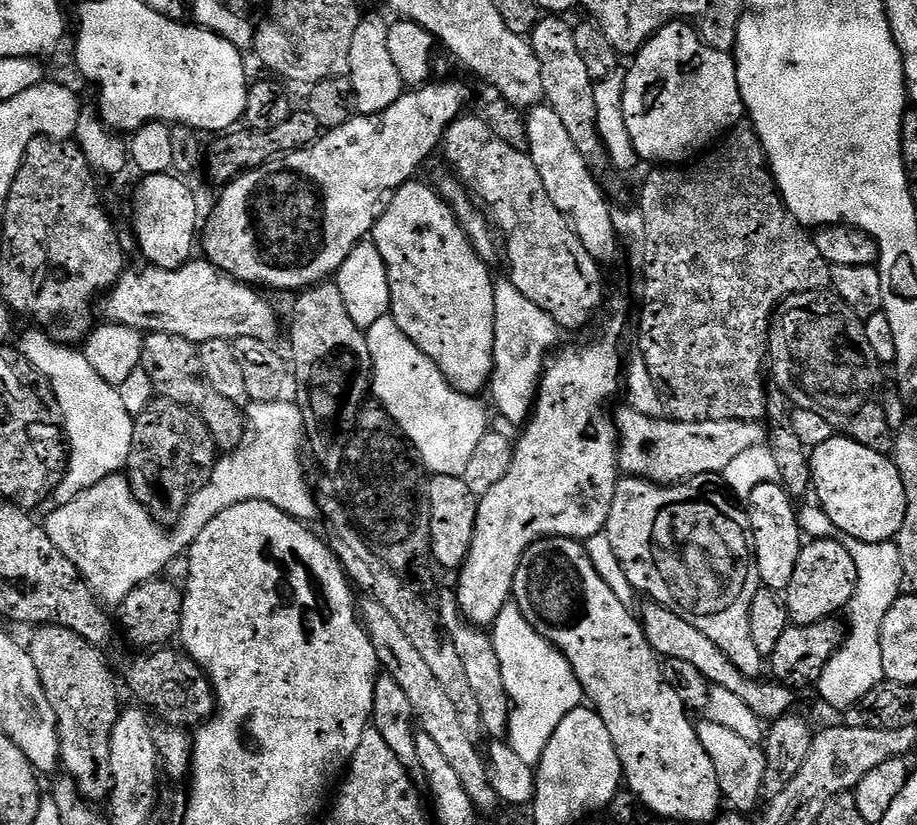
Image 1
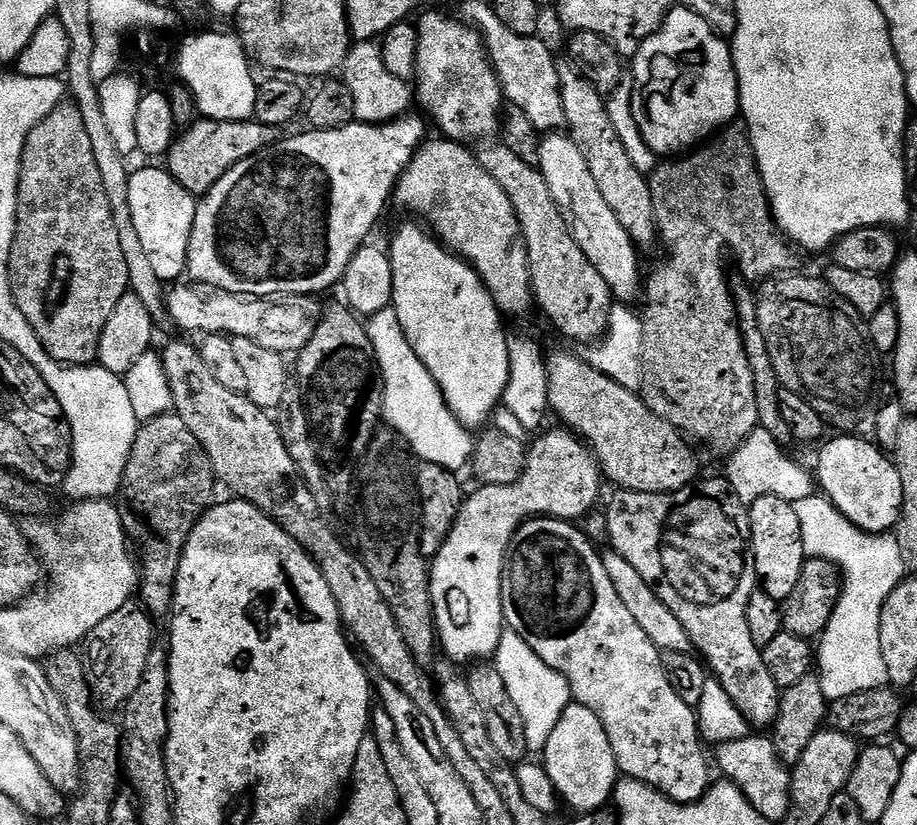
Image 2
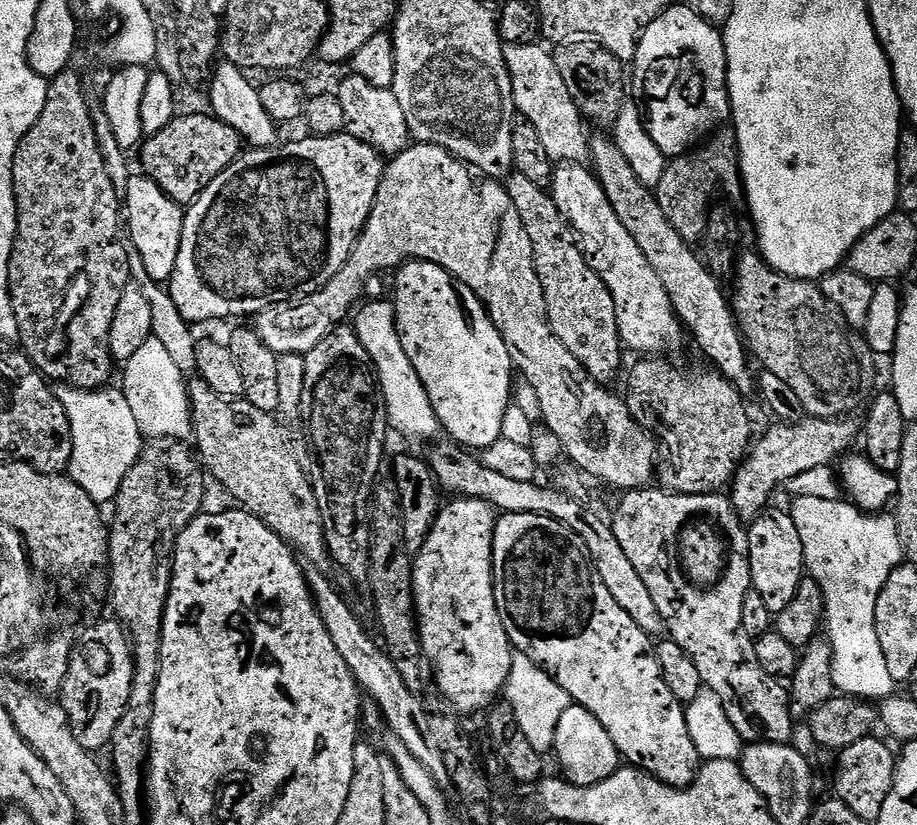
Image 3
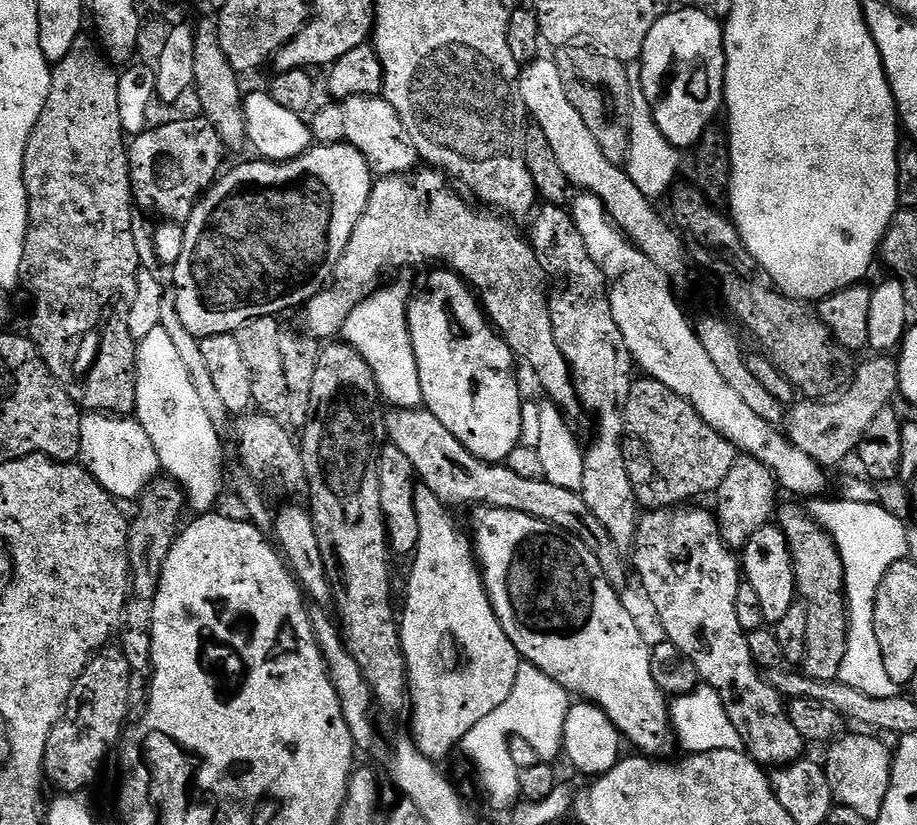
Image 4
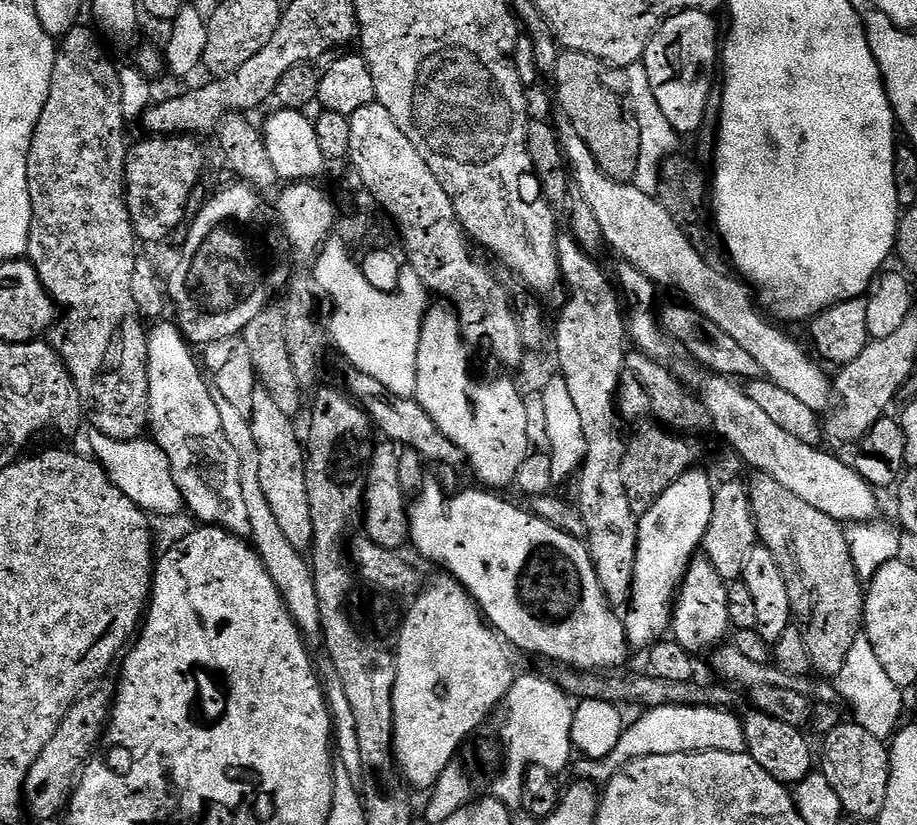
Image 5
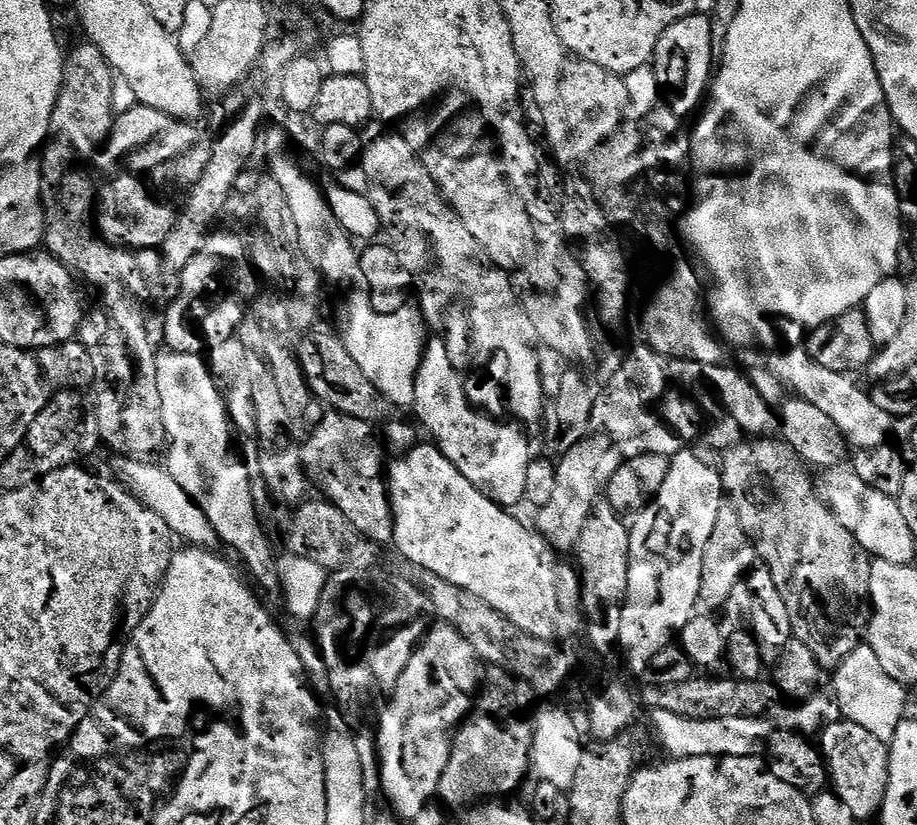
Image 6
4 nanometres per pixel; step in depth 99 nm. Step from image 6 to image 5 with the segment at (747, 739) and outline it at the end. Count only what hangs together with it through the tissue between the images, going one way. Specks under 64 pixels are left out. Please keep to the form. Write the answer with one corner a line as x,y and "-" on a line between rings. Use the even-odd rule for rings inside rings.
658,706
639,713
636,722
624,728
618,744
601,759
581,757
574,766
577,781
595,786
608,784
632,761
654,754
682,754
683,752
742,753
746,750
744,725
732,710
707,706

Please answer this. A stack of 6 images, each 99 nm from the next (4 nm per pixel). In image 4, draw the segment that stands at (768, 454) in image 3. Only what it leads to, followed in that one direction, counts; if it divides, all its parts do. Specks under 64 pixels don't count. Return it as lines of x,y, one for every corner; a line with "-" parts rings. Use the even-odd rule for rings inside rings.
884,354
870,358
872,359
857,367
851,383
834,399
800,400
787,413
788,440
823,468
836,466
849,455
852,456
872,422
893,403
892,398
896,398
899,393
900,373
897,361
-
750,455
737,457
730,473
726,474
725,481
714,493
714,515
723,543
733,550
742,550
751,535
771,521
776,508
776,492
778,493
778,483
768,467

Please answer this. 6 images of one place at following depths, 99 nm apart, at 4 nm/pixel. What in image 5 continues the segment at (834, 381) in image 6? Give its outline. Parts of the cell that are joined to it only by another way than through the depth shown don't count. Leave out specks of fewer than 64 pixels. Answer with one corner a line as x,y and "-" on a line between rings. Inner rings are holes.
567,122
561,123
561,125
558,128
559,140
567,160
567,166
570,169
571,179
577,189
580,187
581,196
579,197
583,203
588,204
590,210
594,210
594,218
598,218
598,226
602,226
605,245
609,249
612,247
621,256
619,259
623,263
632,264
661,289
669,288
670,291
677,292
681,296
679,299
685,305
695,308
715,325
720,326
726,334
730,334
730,337
750,352
755,361
763,365
765,373
770,374
771,379
782,386
782,390
790,390
790,394
794,394
794,398
802,398
802,402
806,402
806,406
819,409
820,403
828,396
828,390
830,394
830,380
820,376
819,366
821,367
821,365
819,363
812,364
813,357
811,355
808,357
790,337
775,328
775,326
777,327
775,323
772,323
773,325
767,324
763,320
765,317
759,311
756,313
752,309
751,302
744,297
745,285
739,279
736,279
737,281
731,280
726,273
719,272
721,270
719,267
709,264
706,257
698,254
694,241
684,233
682,226
678,226
678,222
674,222
674,218
670,218
670,214
666,214
666,210
660,205
657,197
642,194
642,190
638,190
630,182
615,180
607,176
596,165
594,154
590,154
590,146
586,146
586,142
580,137
578,130
574,130
574,126

